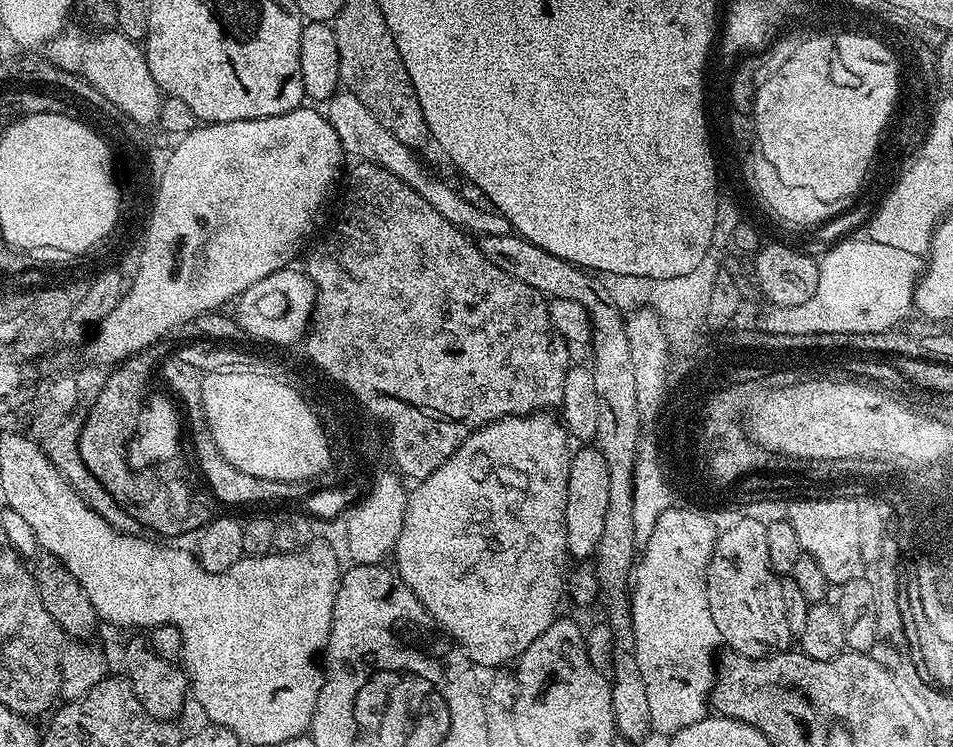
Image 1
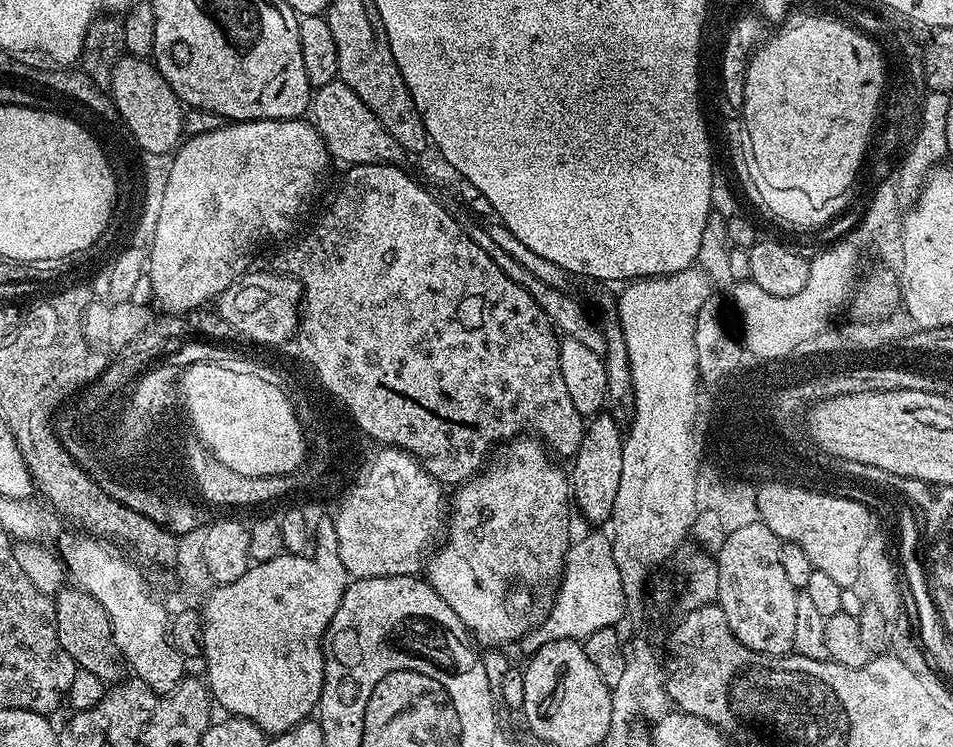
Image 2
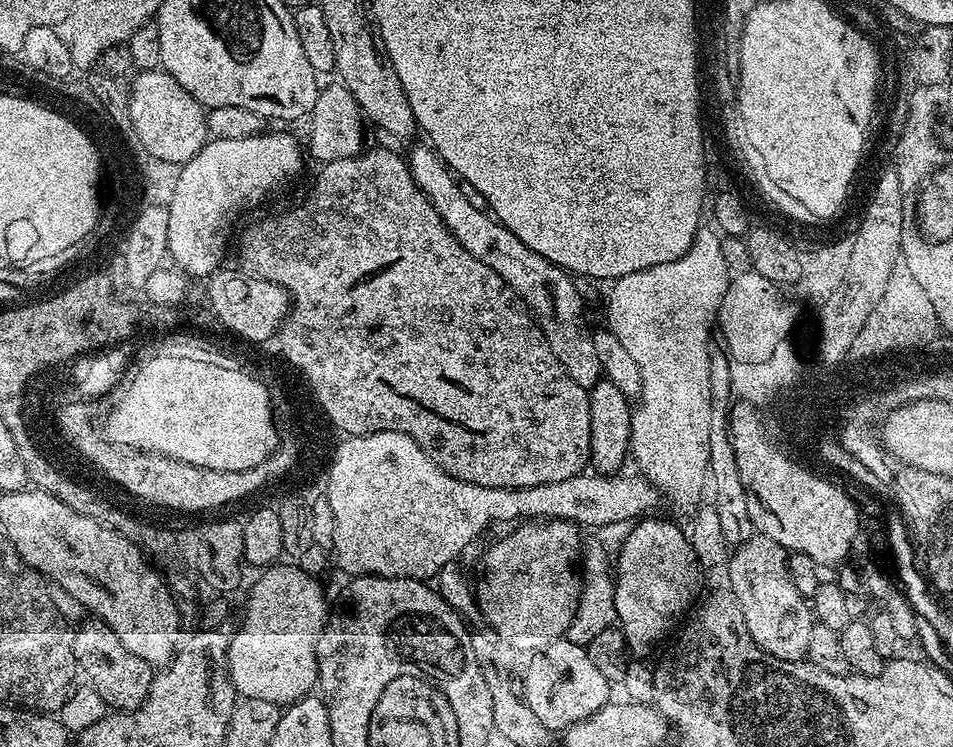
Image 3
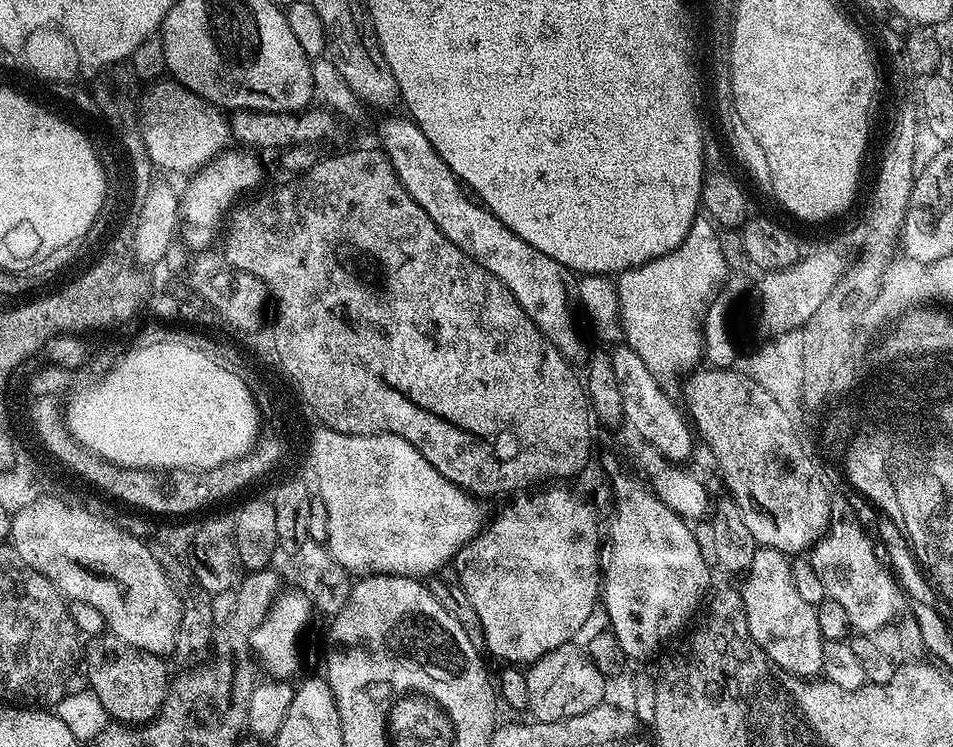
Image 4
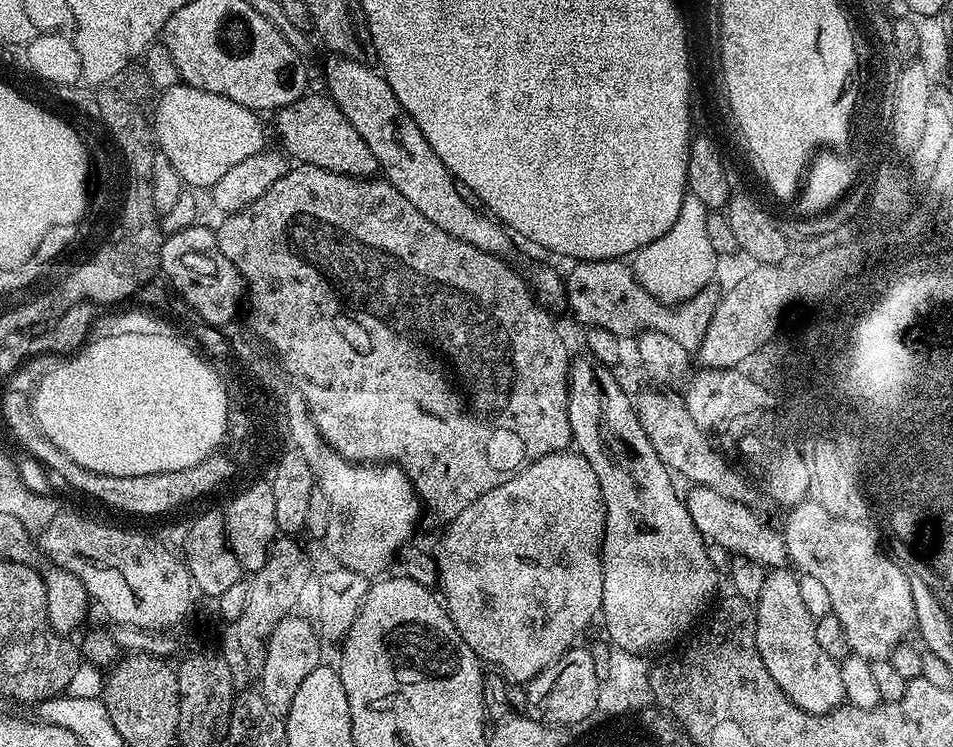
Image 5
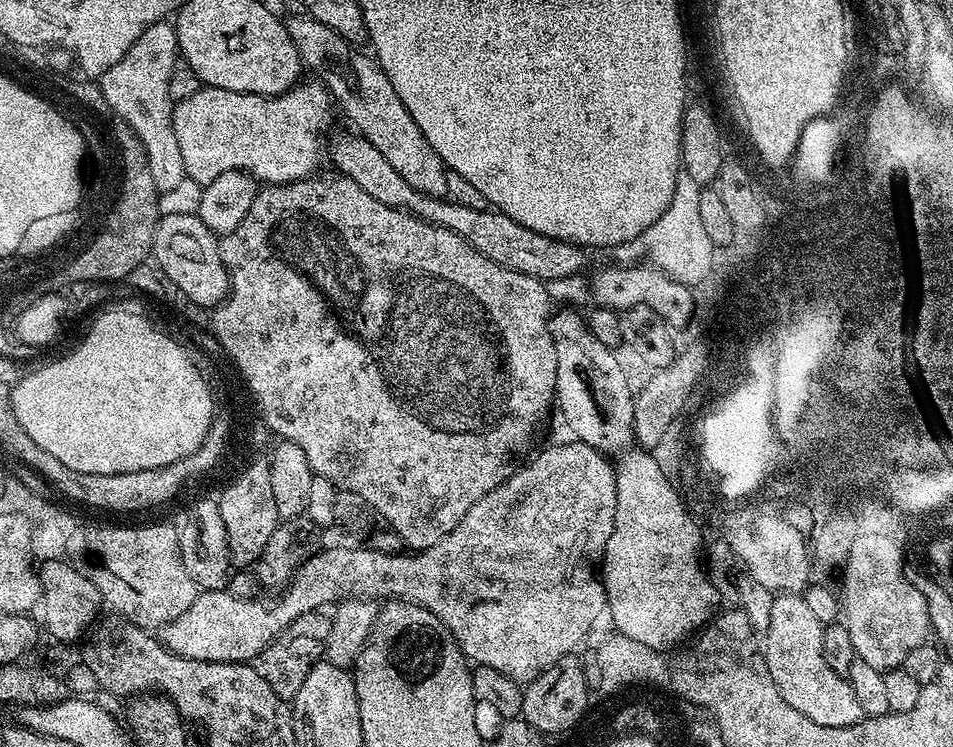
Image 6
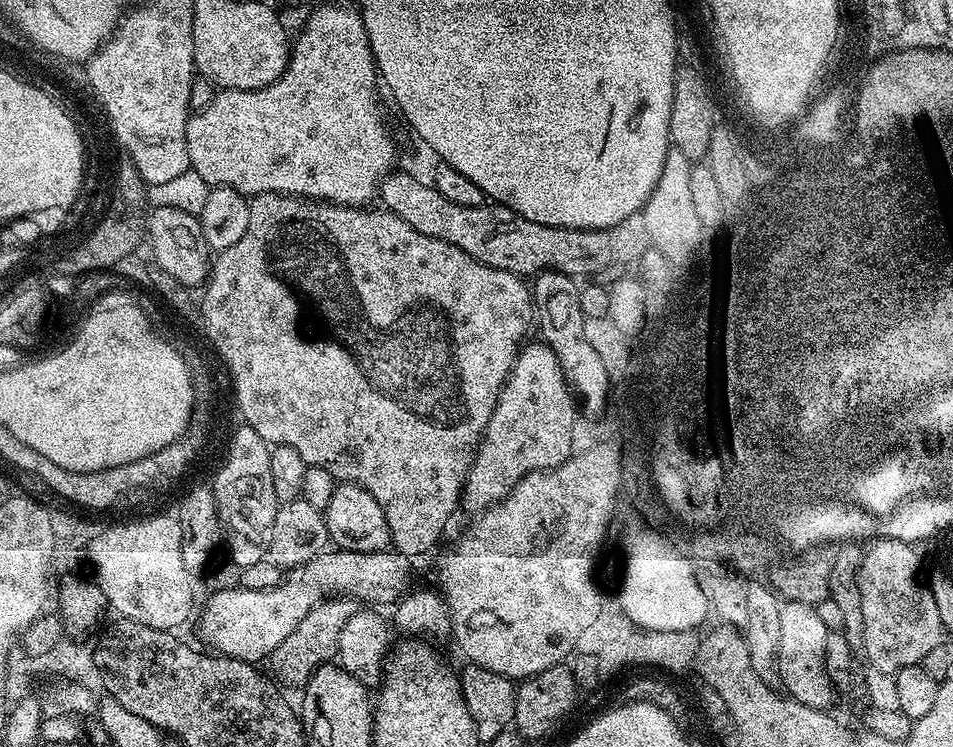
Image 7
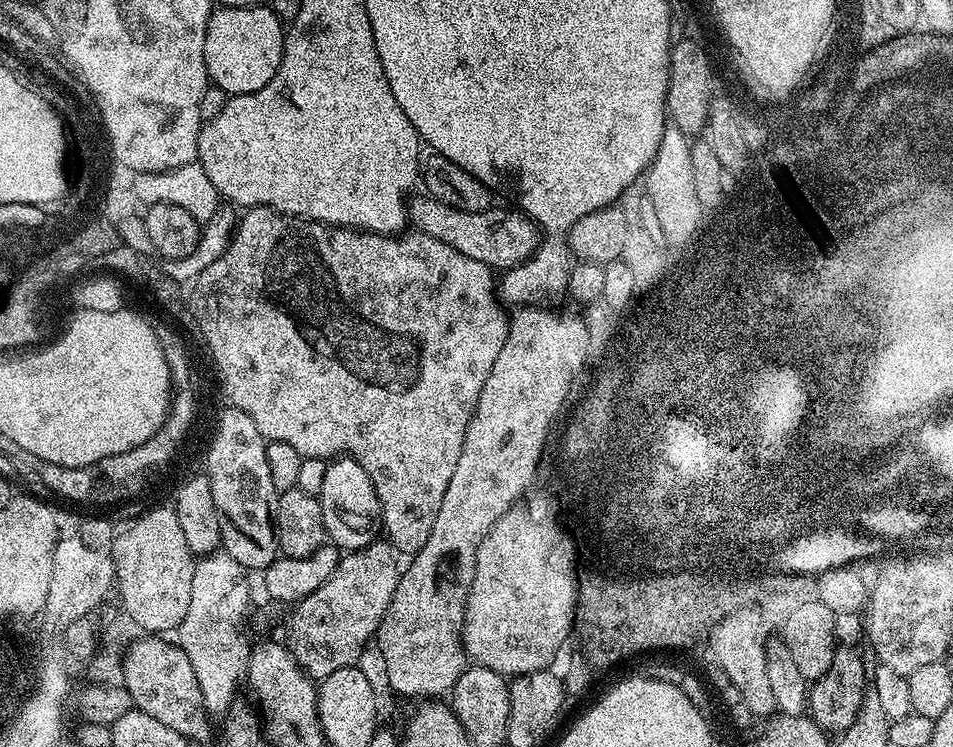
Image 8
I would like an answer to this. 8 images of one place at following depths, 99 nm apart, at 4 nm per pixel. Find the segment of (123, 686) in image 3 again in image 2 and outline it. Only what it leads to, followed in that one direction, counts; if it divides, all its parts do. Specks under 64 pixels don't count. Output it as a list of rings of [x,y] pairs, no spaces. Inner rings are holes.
[[[64,586],[55,595],[52,605],[58,626],[58,642],[62,650],[70,654],[77,669],[94,674],[94,678],[104,681],[105,685],[111,686],[117,683],[125,675],[123,672],[126,672],[126,665],[114,642],[110,618],[102,602],[98,602],[98,598],[86,594],[78,587]]]

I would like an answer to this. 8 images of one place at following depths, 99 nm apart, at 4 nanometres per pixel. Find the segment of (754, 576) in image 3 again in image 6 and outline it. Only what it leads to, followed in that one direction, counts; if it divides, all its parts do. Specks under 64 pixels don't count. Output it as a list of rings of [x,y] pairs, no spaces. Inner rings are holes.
[[[795,592],[777,595],[770,606],[770,626],[763,632],[768,638],[766,666],[770,670],[770,678],[774,678],[774,686],[778,686],[782,698],[786,698],[786,702],[790,702],[790,706],[794,706],[798,714],[806,714],[806,718],[810,718],[810,722],[818,722],[818,726],[854,726],[865,719],[865,714],[847,679],[834,674],[834,670],[830,670],[830,665],[826,663],[826,658],[822,658],[823,633],[824,625],[818,622],[816,615],[806,606],[803,595]]]

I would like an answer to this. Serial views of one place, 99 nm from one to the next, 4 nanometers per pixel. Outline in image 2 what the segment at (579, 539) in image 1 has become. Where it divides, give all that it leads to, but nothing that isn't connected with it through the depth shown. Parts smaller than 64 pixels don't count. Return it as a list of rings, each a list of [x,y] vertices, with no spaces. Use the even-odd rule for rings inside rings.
[[[597,414],[587,421],[582,442],[570,460],[570,496],[592,526],[600,526],[603,520],[604,523],[611,521],[614,498],[618,498],[618,482],[622,478],[624,436],[616,433],[611,418],[604,415]]]

